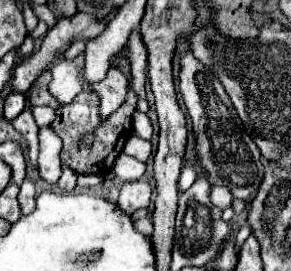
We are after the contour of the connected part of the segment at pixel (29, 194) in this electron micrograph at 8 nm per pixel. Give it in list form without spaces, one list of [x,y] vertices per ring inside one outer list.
[[[25,178],[21,184],[19,206],[21,206],[21,216],[29,216],[35,210],[35,186],[29,178]]]

